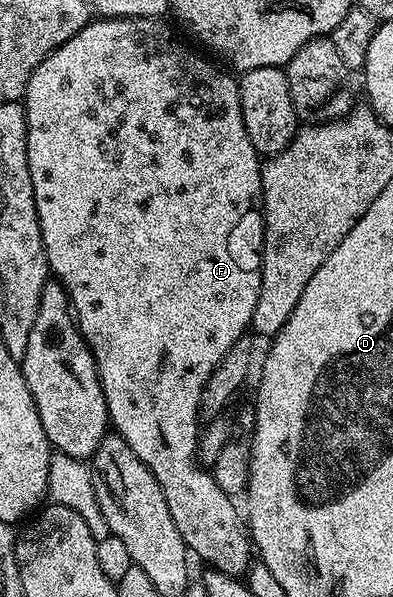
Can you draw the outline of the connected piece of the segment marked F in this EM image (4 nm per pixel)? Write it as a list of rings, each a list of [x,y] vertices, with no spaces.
[[[118,16],[115,18],[96,18],[87,24],[82,30],[78,30],[78,34],[74,38],[70,38],[62,46],[58,46],[50,55],[43,60],[38,66],[38,70],[34,70],[34,74],[30,78],[30,82],[24,91],[23,105],[26,114],[26,122],[28,123],[28,137],[26,138],[26,146],[28,147],[28,165],[30,166],[30,182],[34,186],[34,202],[38,210],[38,222],[42,230],[42,242],[44,243],[44,253],[48,259],[48,271],[53,277],[64,287],[68,295],[68,301],[72,303],[72,313],[76,316],[76,324],[80,327],[80,333],[84,335],[84,340],[88,343],[88,349],[92,351],[92,357],[96,363],[96,369],[100,375],[100,385],[104,391],[104,397],[108,403],[108,419],[111,427],[115,429],[118,435],[126,441],[130,446],[130,450],[134,450],[134,454],[138,454],[138,458],[142,458],[142,462],[154,474],[154,478],[158,478],[158,486],[162,486],[162,490],[166,494],[166,506],[170,506],[170,518],[174,518],[174,526],[178,526],[178,534],[182,534],[184,546],[188,549],[193,557],[196,556],[200,560],[205,560],[208,568],[218,570],[222,574],[228,574],[237,578],[243,577],[248,569],[254,563],[254,545],[245,517],[236,509],[237,501],[233,497],[228,496],[222,490],[222,486],[218,486],[218,482],[212,477],[211,471],[205,470],[198,463],[198,421],[200,420],[200,395],[206,386],[206,382],[210,378],[210,374],[218,366],[218,362],[222,362],[231,348],[237,344],[249,331],[252,323],[252,315],[254,314],[254,305],[258,302],[258,290],[260,289],[260,258],[264,254],[264,210],[262,201],[264,191],[262,190],[262,178],[260,170],[262,167],[262,157],[257,152],[254,142],[250,142],[250,134],[246,134],[246,122],[242,118],[242,106],[240,105],[240,86],[237,77],[231,71],[225,70],[223,67],[215,68],[211,64],[213,61],[207,55],[199,56],[196,52],[191,52],[186,45],[180,40],[172,37],[170,29],[164,25],[165,21],[160,18],[151,16]]]

